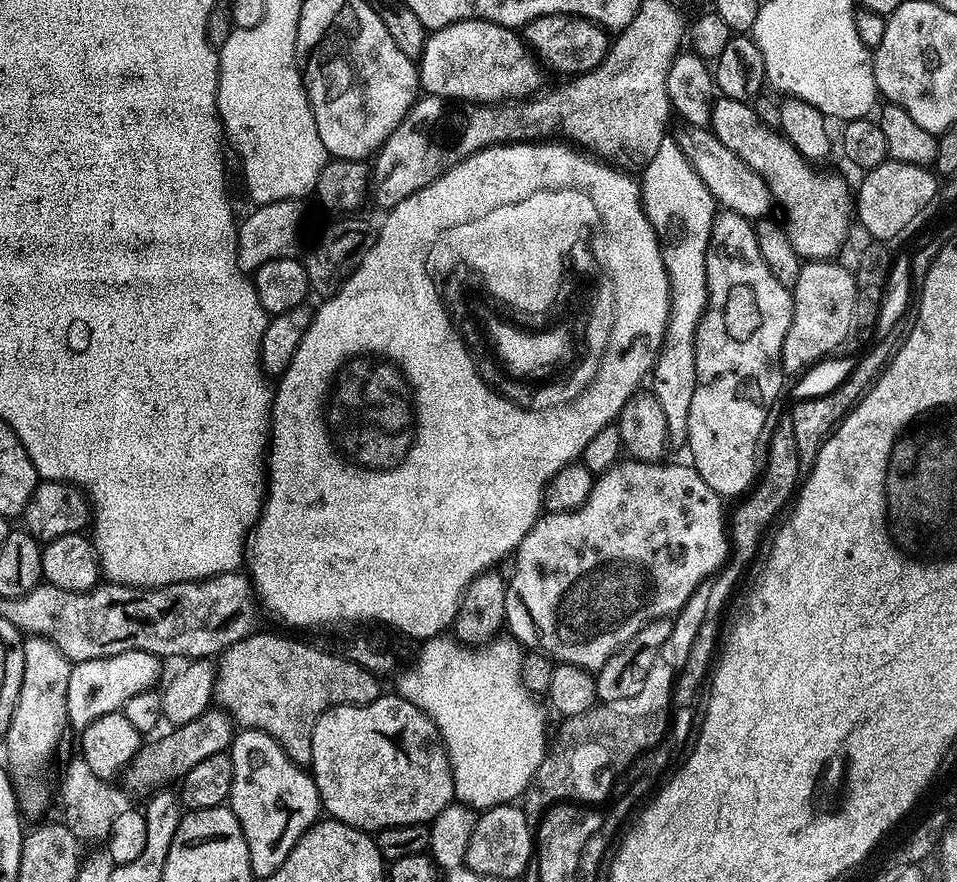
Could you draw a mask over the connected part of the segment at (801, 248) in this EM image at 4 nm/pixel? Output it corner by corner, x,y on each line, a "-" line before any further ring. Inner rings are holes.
720,96
719,98
713,99
712,117
710,119
710,131
712,131
718,139
720,139
720,141
722,142
722,146
726,146
738,158
742,158
742,162
746,162
746,166
750,166
755,172
757,172
757,174
759,174
759,176
763,177
763,179
767,181
768,187
771,188
773,197
778,203
778,208
781,208
781,210
784,211
784,217
782,217
782,220
788,229
788,237
790,238
790,242
794,246
794,250
799,254
799,256
801,256
805,261
827,260
829,258
835,257
835,252
838,251
839,248
844,244
844,235
846,235
848,232
848,216
850,220
850,213
854,208
854,200
850,195
850,188
848,192
847,182
844,181
840,176
830,177
822,176
818,172
815,173
812,170
813,165
809,163
809,161
804,160
802,158
802,154
798,154
798,150
796,149
796,147
793,146
790,141
785,140
783,135
781,135
779,131
776,131
773,128
767,128
766,125
758,118
755,107
753,107
751,103
745,102
743,100
735,100
734,98
730,98
729,96

